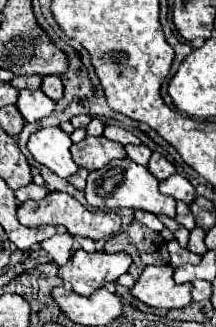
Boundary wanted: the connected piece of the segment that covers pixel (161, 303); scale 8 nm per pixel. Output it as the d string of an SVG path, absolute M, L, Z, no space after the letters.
M146 266L142 276L132 288L132 296L142 300L152 308L184 308L192 302L192 284L176 284L174 268L164 266Z

